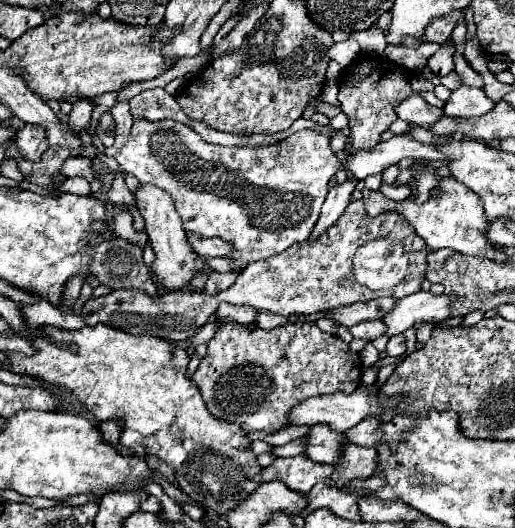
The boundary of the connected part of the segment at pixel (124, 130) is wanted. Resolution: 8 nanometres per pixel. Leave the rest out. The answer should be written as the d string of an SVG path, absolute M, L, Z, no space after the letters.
M123 100L123 102L117 102L113 108L111 108L111 114L113 114L113 120L115 120L115 144L111 148L105 148L103 152L107 156L113 156L117 152L117 148L121 148L121 144L127 140L127 134L129 134L129 128L133 124L133 116L131 116L131 108L129 108L129 100Z

